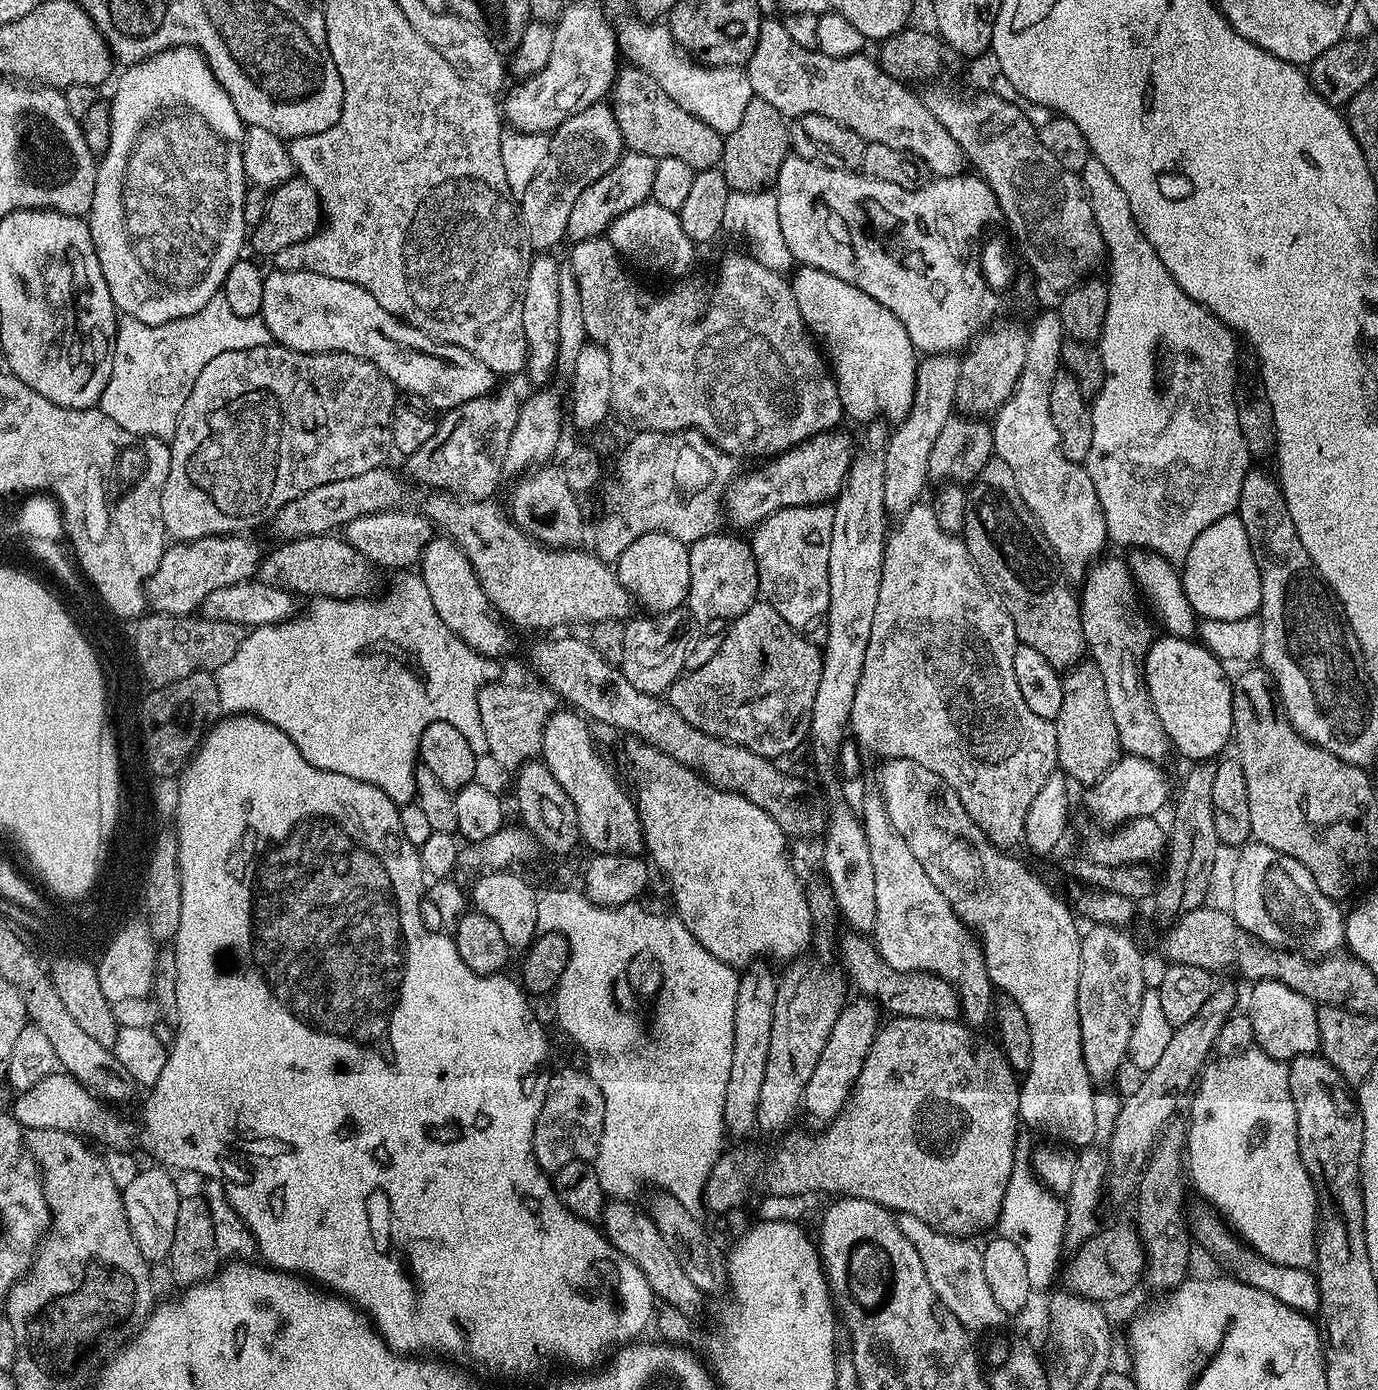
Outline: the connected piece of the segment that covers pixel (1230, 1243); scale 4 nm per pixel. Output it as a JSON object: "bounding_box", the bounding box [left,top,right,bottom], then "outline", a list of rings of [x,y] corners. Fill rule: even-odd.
{"bounding_box":[1190,1211,1320,1314],"outline":[[[1211,1211],[1208,1212],[1202,1213],[1196,1221],[1193,1219],[1190,1224],[1195,1243],[1199,1247],[1201,1244],[1210,1255],[1217,1256],[1224,1264],[1229,1264],[1232,1267],[1231,1275],[1235,1279],[1243,1280],[1250,1286],[1258,1286],[1258,1290],[1266,1290],[1270,1294],[1274,1294],[1274,1298],[1278,1298],[1280,1302],[1286,1302],[1288,1306],[1299,1312],[1305,1314],[1319,1313],[1320,1291],[1318,1290],[1315,1271],[1308,1268],[1282,1266],[1270,1262],[1264,1256],[1256,1255],[1247,1244],[1241,1241],[1239,1235],[1231,1227],[1221,1223]]]}

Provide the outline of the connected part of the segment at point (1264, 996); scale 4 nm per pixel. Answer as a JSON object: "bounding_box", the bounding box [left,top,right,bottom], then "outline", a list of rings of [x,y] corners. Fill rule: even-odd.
{"bounding_box":[1246,980,1320,1062],"outline":[[[1258,980],[1251,988],[1252,1001],[1246,1008],[1246,1014],[1254,1026],[1255,1047],[1281,1062],[1290,1062],[1296,1056],[1311,1056],[1320,1052],[1317,1005],[1313,1001],[1277,980]]]}

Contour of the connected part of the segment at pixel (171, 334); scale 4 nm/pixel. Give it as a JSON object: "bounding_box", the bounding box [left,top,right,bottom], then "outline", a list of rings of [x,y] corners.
{"bounding_box":[98,294,273,441],"outline":[[[223,294],[210,298],[210,302],[206,302],[206,306],[202,306],[202,310],[198,310],[193,316],[171,320],[165,324],[147,324],[138,322],[138,318],[124,316],[116,326],[110,382],[106,382],[106,390],[100,396],[98,407],[106,414],[106,418],[110,418],[130,434],[171,441],[178,426],[178,418],[182,414],[182,406],[186,406],[186,398],[190,398],[190,390],[194,390],[194,382],[198,382],[198,374],[202,374],[206,362],[211,362],[213,358],[218,358],[218,354],[226,354],[230,350],[246,350],[270,343],[273,343],[273,339],[270,330],[266,330],[264,319],[259,315],[242,318],[234,314]]]}

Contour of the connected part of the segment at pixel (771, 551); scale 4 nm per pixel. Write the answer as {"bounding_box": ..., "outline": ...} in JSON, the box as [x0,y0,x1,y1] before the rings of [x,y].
{"bounding_box":[750,504,834,630],"outline":[[[813,504],[806,508],[783,508],[771,514],[756,525],[750,536],[754,562],[758,566],[760,579],[759,595],[790,626],[797,630],[808,630],[811,624],[816,624],[825,619],[830,606],[830,534],[834,530],[834,514],[828,504]]]}

